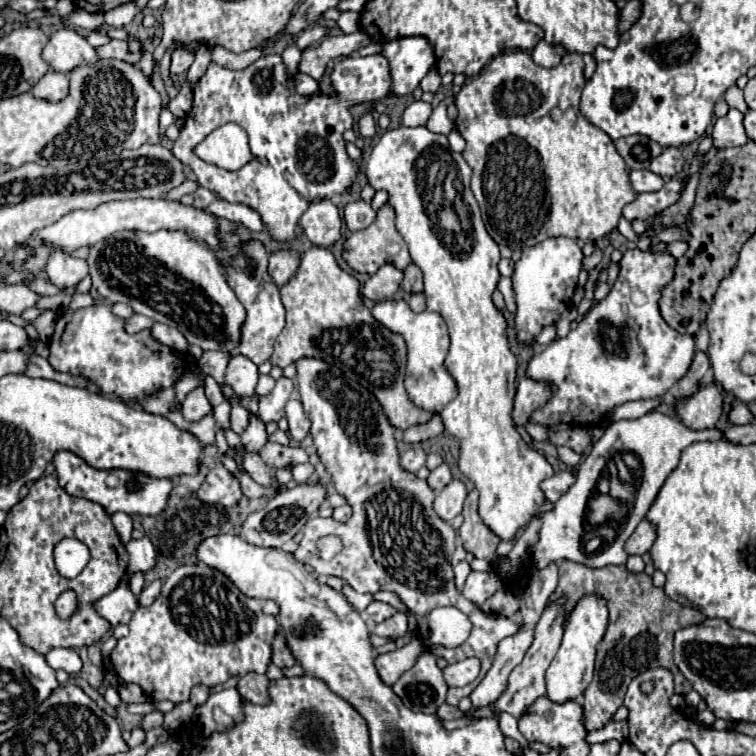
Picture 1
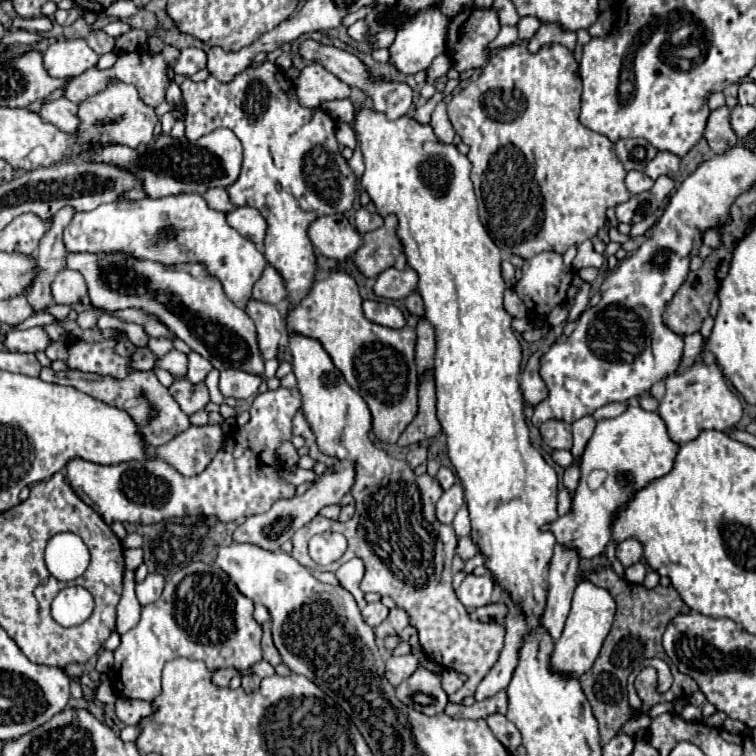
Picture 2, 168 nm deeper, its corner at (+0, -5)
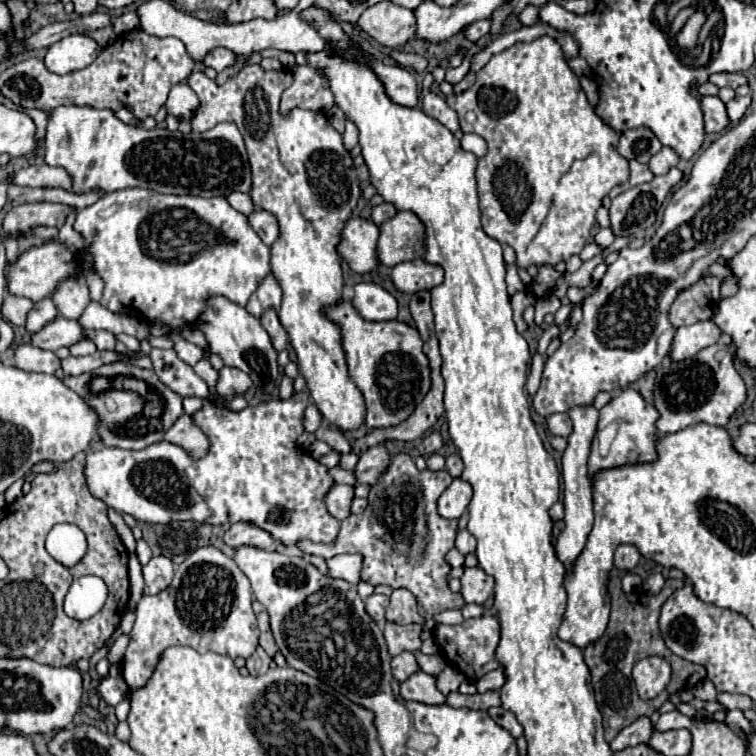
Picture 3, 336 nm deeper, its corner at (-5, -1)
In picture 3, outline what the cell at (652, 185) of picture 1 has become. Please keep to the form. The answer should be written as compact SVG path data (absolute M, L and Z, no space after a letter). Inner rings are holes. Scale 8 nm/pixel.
M631 160L631 178L629 178L629 186L637 186L637 184L645 184L653 180L653 172L649 170L647 164L641 164L637 160Z

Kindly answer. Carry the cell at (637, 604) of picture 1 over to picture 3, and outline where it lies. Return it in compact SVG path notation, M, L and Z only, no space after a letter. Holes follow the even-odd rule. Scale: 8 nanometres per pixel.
M613 576L609 580L609 594L611 594L611 620L609 620L609 628L607 628L607 632L595 644L589 644L583 650L585 664L591 670L591 682L593 682L595 698L597 698L599 710L603 714L605 740L607 742L611 742L619 734L619 730L623 726L627 726L627 724L635 722L637 718L647 716L651 712L651 710L647 710L647 708L651 708L651 702L643 702L637 696L637 690L633 688L633 680L631 680L633 662L637 662L639 658L657 654L657 656L663 656L671 664L673 676L671 676L671 684L667 686L667 696L675 694L681 688L693 688L695 684L699 684L705 678L703 668L697 668L691 662L681 660L679 656L675 656L665 646L665 642L661 638L661 632L659 632L659 624L657 624L659 612L661 612L661 606L665 604L665 600L675 590L679 590L683 586L685 586L685 580L673 580L673 578L669 578L659 594L643 594L643 602L641 602L635 594L625 594L621 590L621 578L619 576ZM611 722L617 722L615 724L617 728L613 728Z

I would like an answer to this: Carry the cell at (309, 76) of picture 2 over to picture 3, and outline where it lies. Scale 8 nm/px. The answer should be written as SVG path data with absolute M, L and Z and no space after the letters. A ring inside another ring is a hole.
M297 66L293 84L281 96L281 112L287 114L291 108L307 108L327 112L335 102L329 88L329 80L319 68Z

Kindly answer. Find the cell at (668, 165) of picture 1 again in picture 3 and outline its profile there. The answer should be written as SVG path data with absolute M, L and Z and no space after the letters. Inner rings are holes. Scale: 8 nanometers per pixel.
M663 146L661 152L657 152L657 154L649 160L649 168L651 168L651 172L653 172L655 176L659 176L659 174L665 174L665 172L669 172L671 168L675 168L677 162L679 162L679 156L675 154L675 150Z

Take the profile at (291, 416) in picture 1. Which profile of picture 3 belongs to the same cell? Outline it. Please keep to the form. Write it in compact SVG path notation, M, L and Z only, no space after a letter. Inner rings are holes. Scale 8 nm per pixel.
M309 404L307 408L305 408L305 430L307 432L315 432L319 426L321 426L321 414L319 414L319 410L315 408L315 404Z

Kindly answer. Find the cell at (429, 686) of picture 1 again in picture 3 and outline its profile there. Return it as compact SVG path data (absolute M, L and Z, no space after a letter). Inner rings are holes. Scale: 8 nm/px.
M415 672L411 678L401 682L403 700L415 700L423 704L443 704L445 696L437 688L437 678L425 672Z

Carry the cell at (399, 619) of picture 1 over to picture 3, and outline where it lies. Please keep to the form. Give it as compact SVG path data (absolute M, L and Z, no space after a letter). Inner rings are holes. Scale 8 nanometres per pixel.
M393 590L391 594L391 604L387 608L387 620L395 622L395 624L423 624L425 620L419 616L417 612L417 602L415 596L409 590Z

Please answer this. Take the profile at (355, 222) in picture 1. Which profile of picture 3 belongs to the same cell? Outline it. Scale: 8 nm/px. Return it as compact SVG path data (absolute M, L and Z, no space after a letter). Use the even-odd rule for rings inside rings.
M383 202L383 204L379 204L379 206L375 206L375 208L373 208L373 212L371 212L371 220L373 220L377 226L381 226L381 224L383 224L383 222L387 222L389 218L393 218L395 214L397 214L395 206L393 206L393 204Z

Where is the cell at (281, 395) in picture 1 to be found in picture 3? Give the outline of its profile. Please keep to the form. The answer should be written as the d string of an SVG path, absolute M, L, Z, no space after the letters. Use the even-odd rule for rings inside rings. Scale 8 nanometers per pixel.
M295 392L289 400L273 398L257 406L247 406L241 412L233 412L229 408L217 406L211 400L205 400L203 408L193 416L193 422L211 440L211 448L205 458L193 460L185 450L167 442L157 442L143 450L97 448L91 450L85 458L85 478L89 492L95 498L103 500L109 508L115 508L117 512L129 514L135 520L147 524L193 520L227 526L245 520L267 530L285 546L295 546L299 538L309 538L311 542L321 544L333 544L339 536L341 522L333 518L323 504L323 496L333 486L333 480L327 468L313 460L297 444L297 436L303 434L303 410L307 402L307 392Z

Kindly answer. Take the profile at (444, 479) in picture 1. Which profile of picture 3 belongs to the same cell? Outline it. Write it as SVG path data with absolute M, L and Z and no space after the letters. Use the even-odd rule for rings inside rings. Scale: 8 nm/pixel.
M457 454L449 456L449 458L447 458L447 466L445 466L445 470L447 470L453 478L459 478L461 472L463 472L463 462L461 462L461 458L459 458Z

